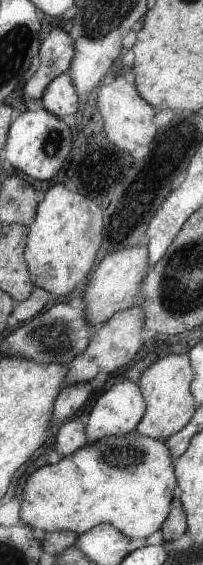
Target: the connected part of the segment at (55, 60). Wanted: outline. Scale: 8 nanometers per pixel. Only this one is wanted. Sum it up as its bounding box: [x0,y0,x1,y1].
[23,28,75,99]

